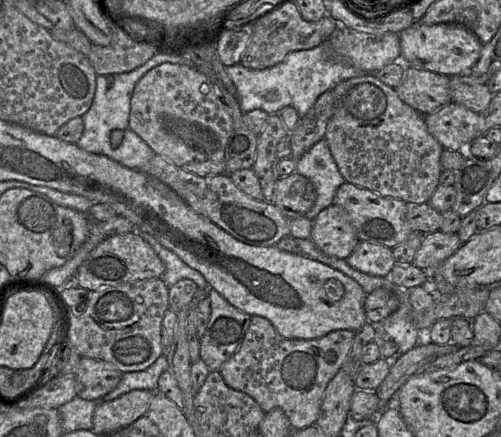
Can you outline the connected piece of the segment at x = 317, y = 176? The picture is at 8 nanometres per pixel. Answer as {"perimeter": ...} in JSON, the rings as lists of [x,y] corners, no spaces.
{"perimeter":[[[324,138],[296,160],[295,172],[307,177],[316,189],[314,205],[305,215],[311,220],[333,204],[337,189],[346,182]]]}

